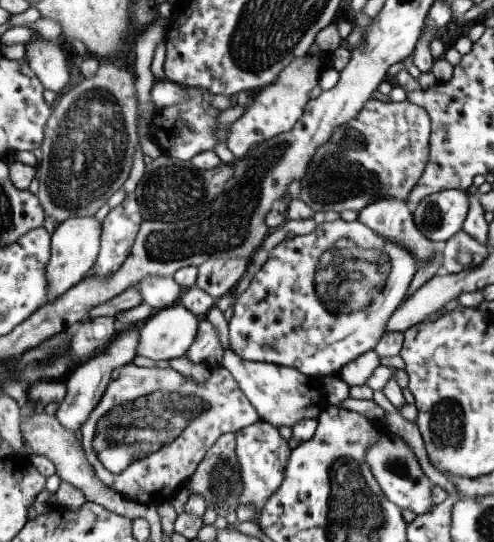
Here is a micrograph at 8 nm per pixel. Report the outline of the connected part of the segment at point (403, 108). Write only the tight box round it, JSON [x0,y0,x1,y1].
[299,98,429,213]

